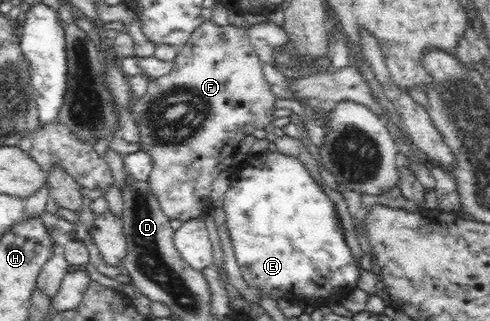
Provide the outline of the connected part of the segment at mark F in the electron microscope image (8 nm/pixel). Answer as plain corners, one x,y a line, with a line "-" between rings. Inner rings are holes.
205,20
181,46
178,57
173,60
173,70
152,81
148,93
134,103
132,111
140,129
141,150
151,157
153,163
146,180
162,212
170,220
183,222
202,215
202,211
210,207
210,189
220,173
220,157
234,155
245,137
252,136
257,129
264,129
281,114
274,107
276,99
264,78
261,61
246,28
230,24
219,27
211,20

